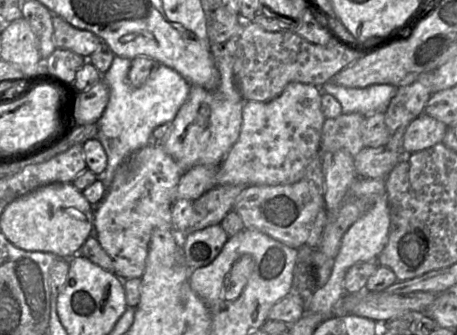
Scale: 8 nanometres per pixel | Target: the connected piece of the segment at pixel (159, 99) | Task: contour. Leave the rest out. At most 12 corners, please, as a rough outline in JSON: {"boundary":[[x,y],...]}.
{"boundary":[[131,59],[102,75],[96,138],[106,192],[125,158],[173,121],[191,86],[159,64],[136,88]]}

